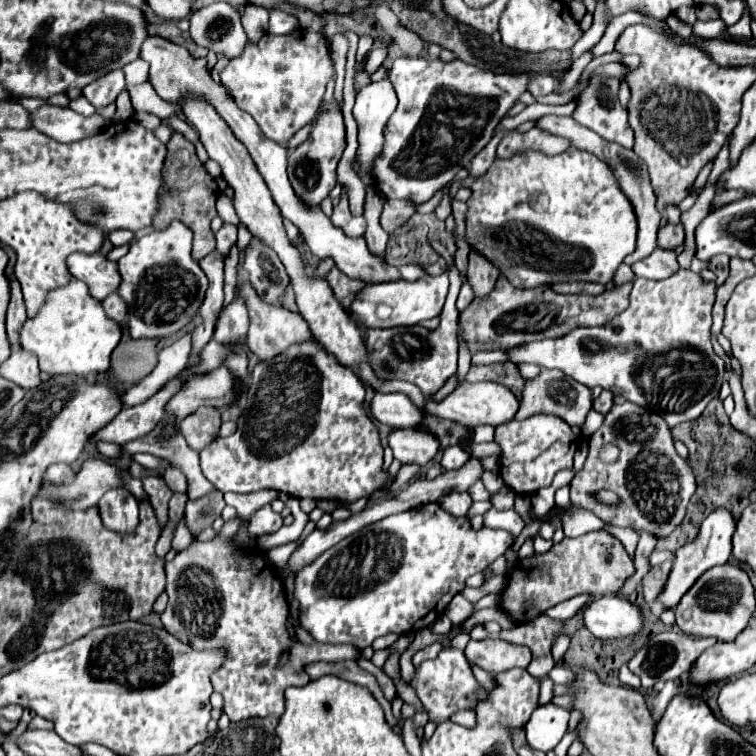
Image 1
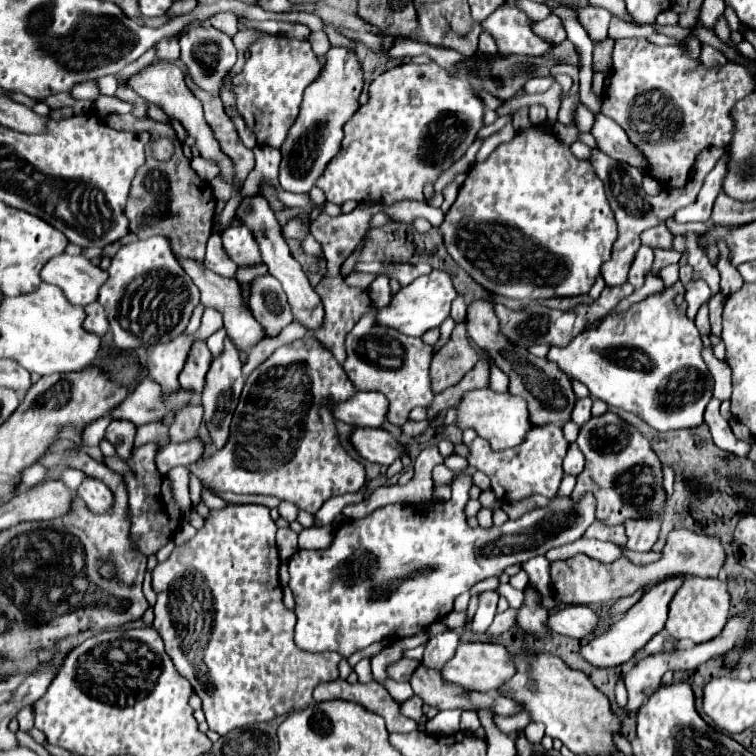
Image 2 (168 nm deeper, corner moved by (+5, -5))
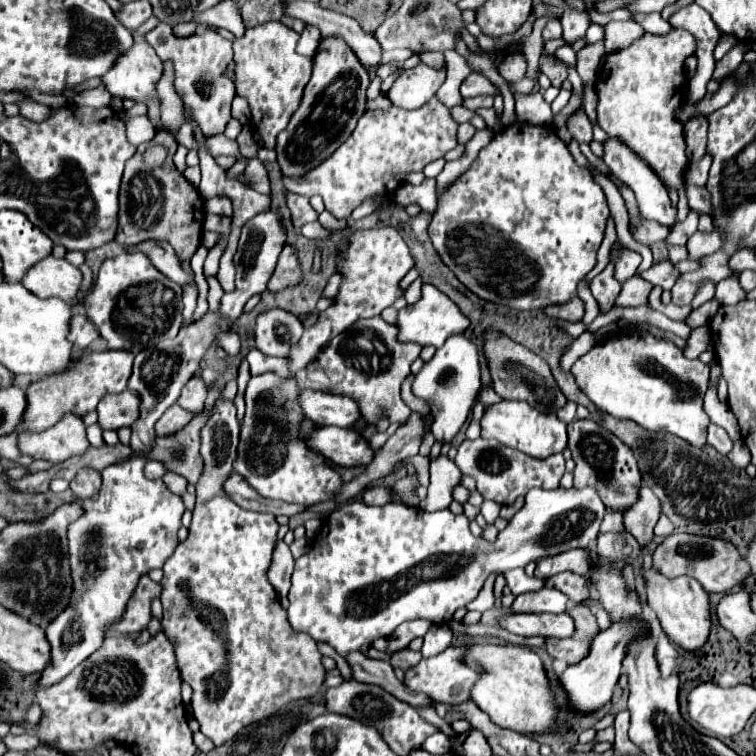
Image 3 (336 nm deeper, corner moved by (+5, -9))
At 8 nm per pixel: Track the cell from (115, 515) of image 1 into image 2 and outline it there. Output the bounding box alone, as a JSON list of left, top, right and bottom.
[78,479,114,513]

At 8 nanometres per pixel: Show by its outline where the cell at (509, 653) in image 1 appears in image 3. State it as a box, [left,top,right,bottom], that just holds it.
[404,647,474,705]

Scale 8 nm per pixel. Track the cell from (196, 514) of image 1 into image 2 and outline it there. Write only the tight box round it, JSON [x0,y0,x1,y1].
[189,474,202,511]

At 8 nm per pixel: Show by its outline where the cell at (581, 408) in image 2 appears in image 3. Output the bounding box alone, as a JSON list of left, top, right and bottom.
[556,401,576,423]

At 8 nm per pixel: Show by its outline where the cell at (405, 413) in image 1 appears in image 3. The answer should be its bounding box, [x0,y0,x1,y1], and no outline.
[298,391,360,427]

